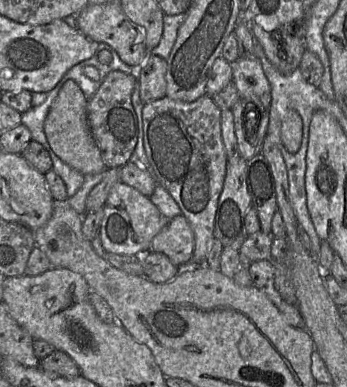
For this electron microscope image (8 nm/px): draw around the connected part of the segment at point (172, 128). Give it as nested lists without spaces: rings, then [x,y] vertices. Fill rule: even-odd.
[[[208,94],[193,102],[164,96],[143,106],[144,147],[151,173],[168,190],[190,223],[195,238],[192,260],[200,263],[205,263],[215,238],[217,205],[226,175],[221,111]]]

